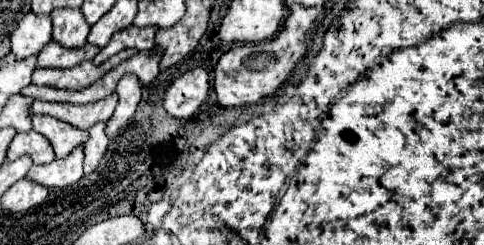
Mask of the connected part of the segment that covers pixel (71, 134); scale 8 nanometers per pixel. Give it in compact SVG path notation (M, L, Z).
M34 115L32 125L34 125L34 131L42 133L50 141L56 159L66 159L72 153L72 149L78 145L84 145L88 137L88 131L66 125L50 115Z

